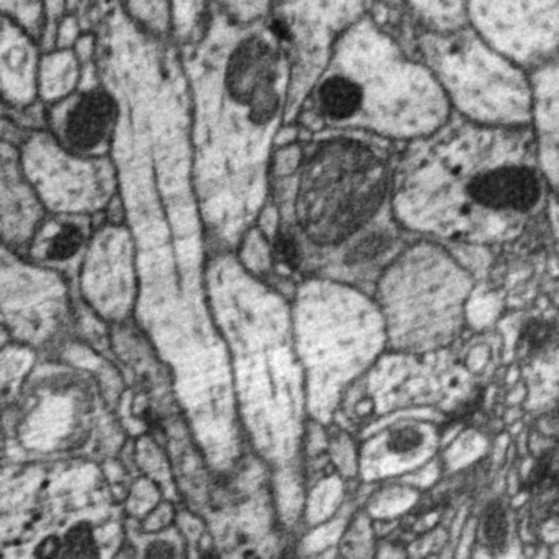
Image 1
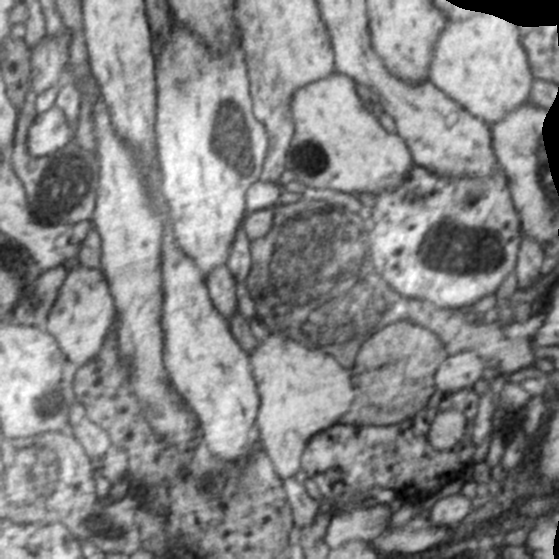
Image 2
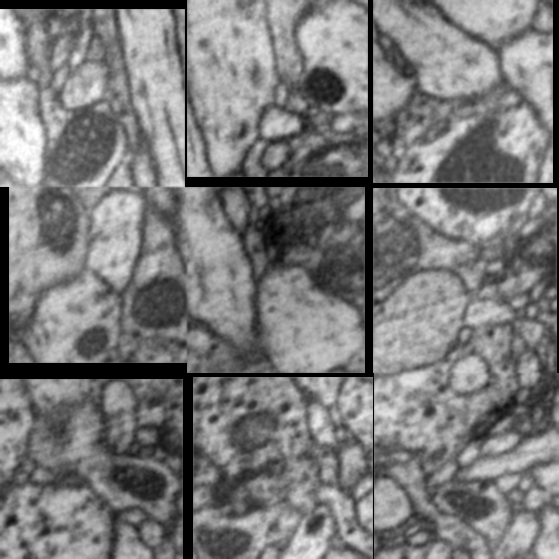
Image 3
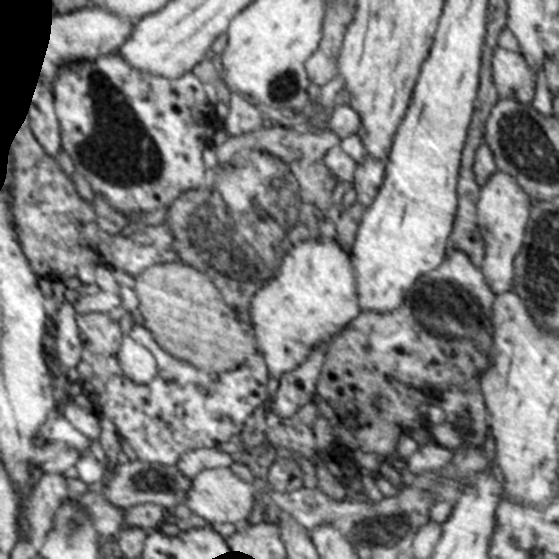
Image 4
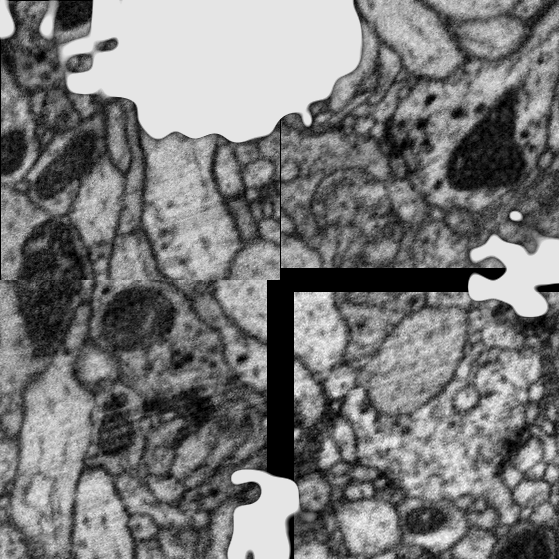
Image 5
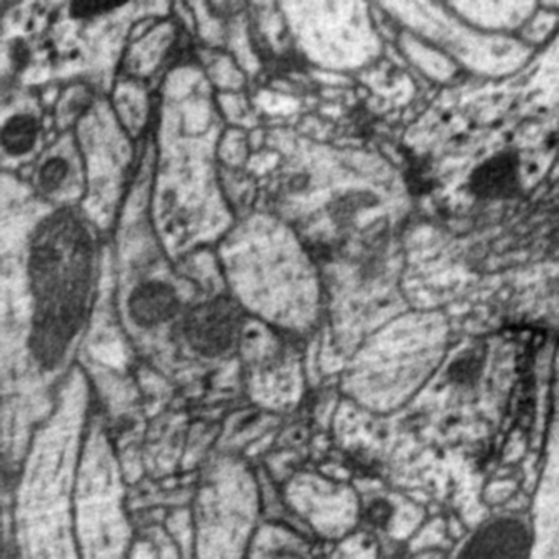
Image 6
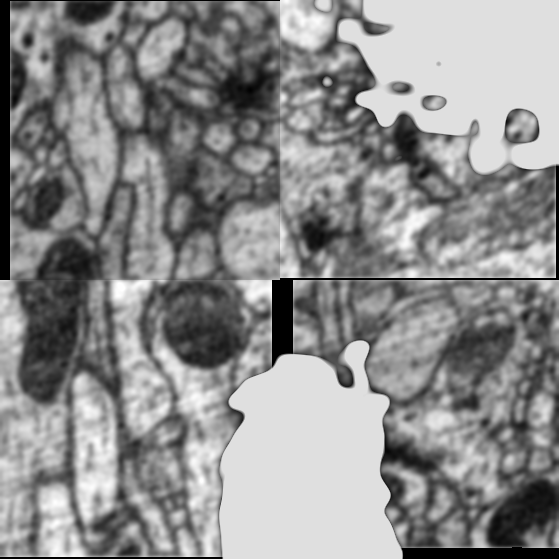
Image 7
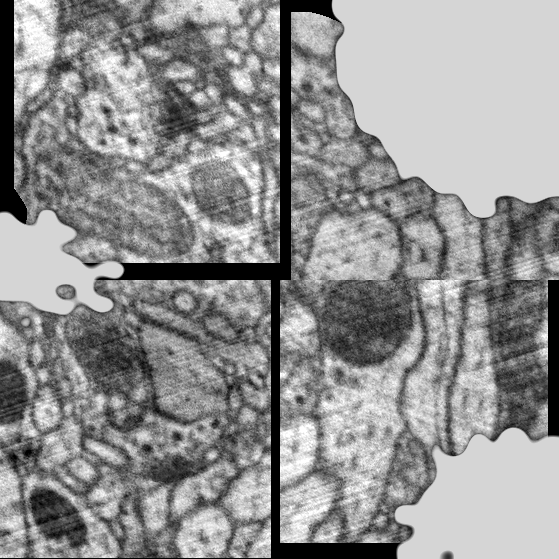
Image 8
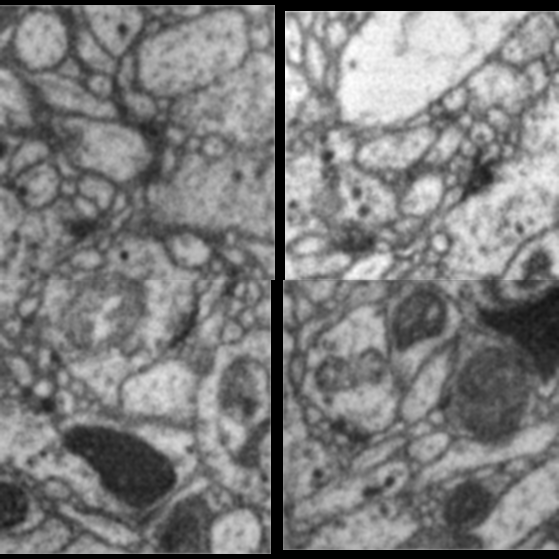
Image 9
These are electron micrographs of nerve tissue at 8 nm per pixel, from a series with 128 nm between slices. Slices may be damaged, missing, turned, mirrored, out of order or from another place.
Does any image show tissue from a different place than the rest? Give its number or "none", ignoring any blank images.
9

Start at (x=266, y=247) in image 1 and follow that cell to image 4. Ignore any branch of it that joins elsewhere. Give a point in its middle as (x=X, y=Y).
(x=368, y=174)

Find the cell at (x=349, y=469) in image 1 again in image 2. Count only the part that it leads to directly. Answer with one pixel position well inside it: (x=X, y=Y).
(x=306, y=510)

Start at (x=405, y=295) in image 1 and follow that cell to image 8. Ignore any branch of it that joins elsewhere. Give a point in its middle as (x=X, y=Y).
(x=186, y=384)

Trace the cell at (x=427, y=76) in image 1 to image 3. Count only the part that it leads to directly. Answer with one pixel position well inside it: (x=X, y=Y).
(x=347, y=70)

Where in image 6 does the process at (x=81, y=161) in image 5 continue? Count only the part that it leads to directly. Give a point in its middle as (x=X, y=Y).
(x=60, y=174)

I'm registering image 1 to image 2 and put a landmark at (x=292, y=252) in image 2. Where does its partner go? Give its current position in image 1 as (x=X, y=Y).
(x=317, y=185)

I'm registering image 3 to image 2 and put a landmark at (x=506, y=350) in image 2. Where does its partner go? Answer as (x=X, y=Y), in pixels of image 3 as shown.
(x=532, y=293)

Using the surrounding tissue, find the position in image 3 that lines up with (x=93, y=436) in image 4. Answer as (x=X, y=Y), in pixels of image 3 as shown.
(x=504, y=449)

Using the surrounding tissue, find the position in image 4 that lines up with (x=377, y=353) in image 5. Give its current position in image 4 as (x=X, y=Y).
(x=231, y=318)

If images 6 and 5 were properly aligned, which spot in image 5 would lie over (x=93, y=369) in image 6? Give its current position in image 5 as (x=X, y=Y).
(x=83, y=383)

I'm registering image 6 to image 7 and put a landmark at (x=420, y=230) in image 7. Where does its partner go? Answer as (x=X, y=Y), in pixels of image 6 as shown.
(x=429, y=241)

